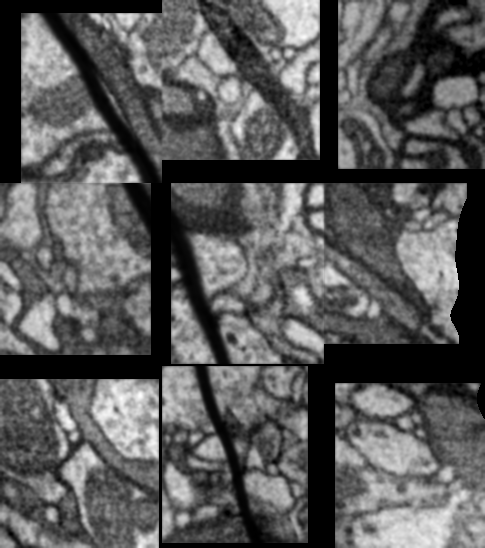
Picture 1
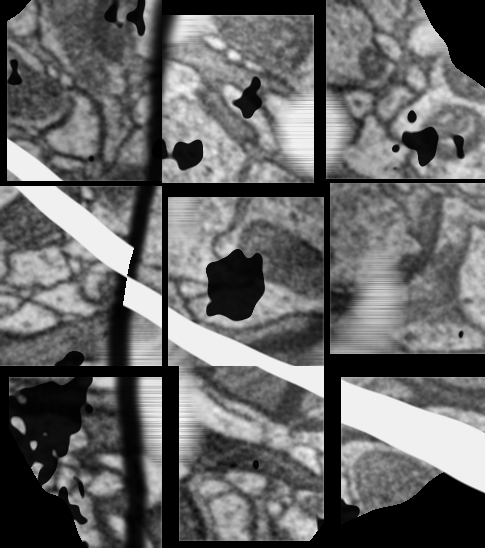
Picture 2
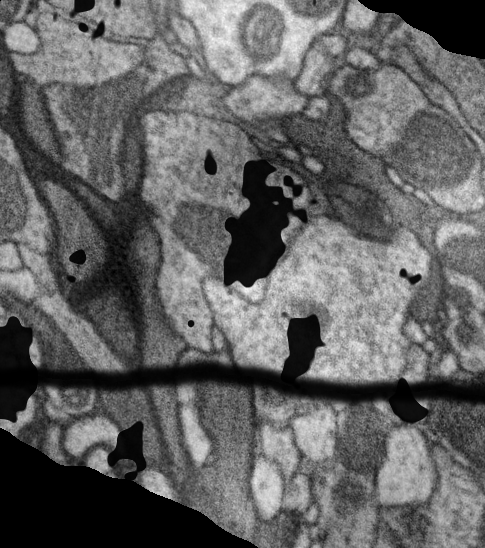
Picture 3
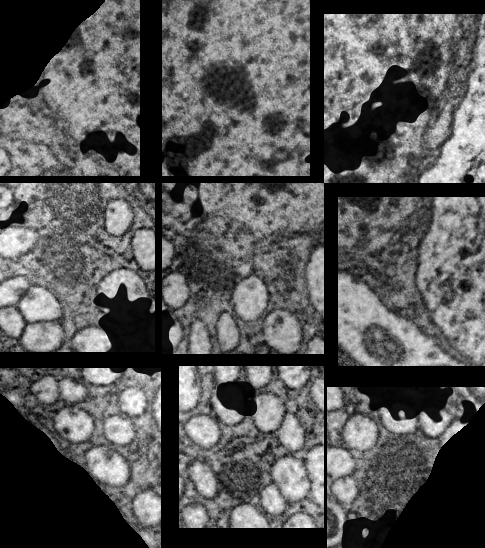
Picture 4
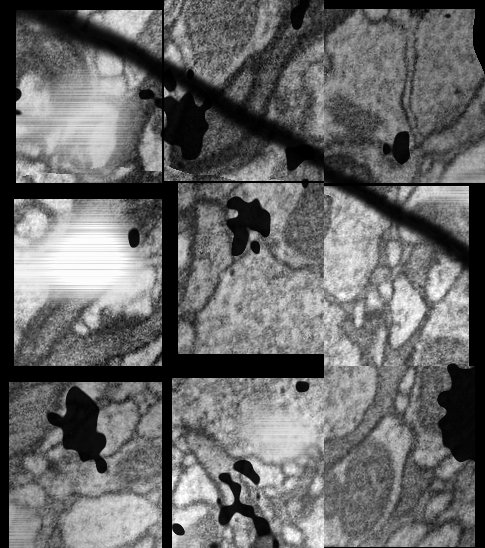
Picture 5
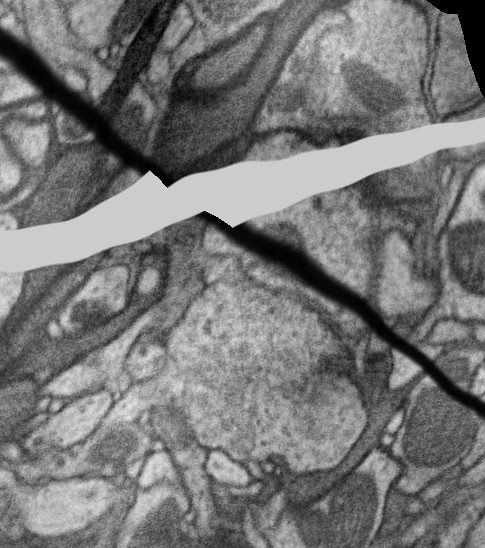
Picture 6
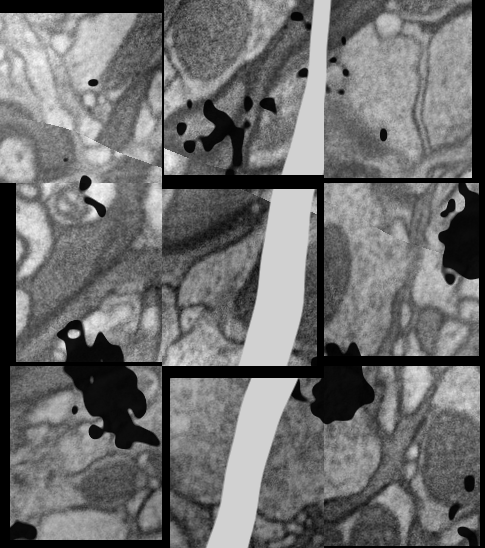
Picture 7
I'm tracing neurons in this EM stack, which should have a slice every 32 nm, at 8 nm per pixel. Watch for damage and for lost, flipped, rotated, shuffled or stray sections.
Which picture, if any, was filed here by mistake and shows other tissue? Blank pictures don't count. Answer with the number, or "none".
4

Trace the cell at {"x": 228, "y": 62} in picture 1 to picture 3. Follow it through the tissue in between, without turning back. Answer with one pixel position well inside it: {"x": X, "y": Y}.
{"x": 4, "y": 255}

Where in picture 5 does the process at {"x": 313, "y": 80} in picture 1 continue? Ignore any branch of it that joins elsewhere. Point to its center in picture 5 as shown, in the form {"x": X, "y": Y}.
{"x": 110, "y": 63}

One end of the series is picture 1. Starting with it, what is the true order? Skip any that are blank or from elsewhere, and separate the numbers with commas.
1, 6, 5, 7, 2, 3

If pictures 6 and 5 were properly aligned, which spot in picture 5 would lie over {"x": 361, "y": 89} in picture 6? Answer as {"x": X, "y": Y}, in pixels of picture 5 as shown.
{"x": 344, "y": 119}

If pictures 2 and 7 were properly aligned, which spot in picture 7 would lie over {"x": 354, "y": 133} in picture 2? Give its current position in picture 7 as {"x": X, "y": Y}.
{"x": 435, "y": 313}

